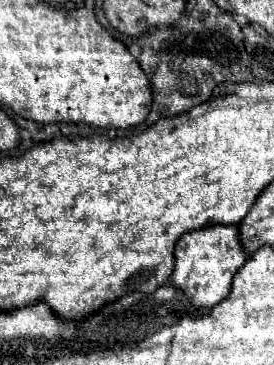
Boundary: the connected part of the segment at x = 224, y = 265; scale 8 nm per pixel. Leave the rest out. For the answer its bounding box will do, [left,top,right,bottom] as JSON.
[171,224,249,308]

